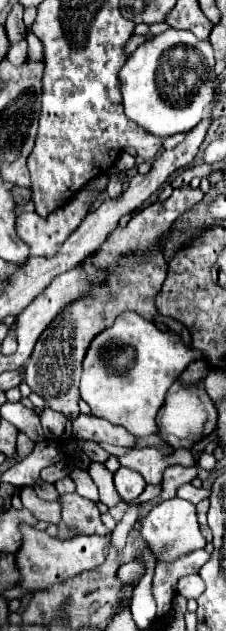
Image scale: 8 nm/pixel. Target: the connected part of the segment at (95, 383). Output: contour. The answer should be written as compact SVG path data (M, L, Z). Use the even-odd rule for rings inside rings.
M124 312L112 328L92 340L84 358L80 394L94 416L124 426L136 438L146 438L156 432L156 414L164 404L168 388L190 362L198 359L204 359L203 353L186 348L180 334L162 332L142 316Z

